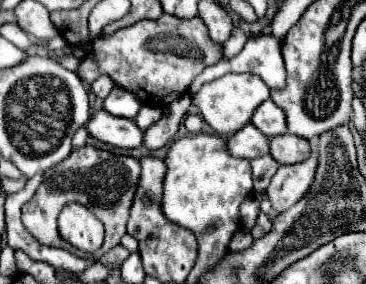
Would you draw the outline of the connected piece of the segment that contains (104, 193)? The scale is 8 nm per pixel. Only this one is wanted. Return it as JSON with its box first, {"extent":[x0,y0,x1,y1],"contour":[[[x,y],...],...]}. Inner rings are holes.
{"extent":[22,147,140,259],"contour":[[[80,147],[74,149],[64,161],[50,167],[44,173],[44,181],[36,189],[34,197],[22,207],[22,223],[24,227],[44,245],[62,247],[78,257],[84,259],[100,259],[110,247],[118,245],[122,235],[126,233],[126,221],[128,213],[134,201],[134,193],[140,183],[140,161],[126,155],[114,155],[96,147]],[[66,203],[80,203],[86,209],[90,209],[106,229],[104,243],[94,253],[84,253],[76,247],[70,247],[68,241],[64,241],[58,233],[58,215]]]}

